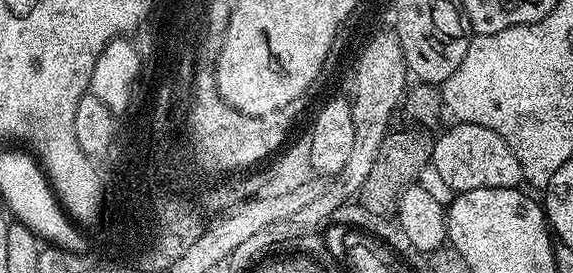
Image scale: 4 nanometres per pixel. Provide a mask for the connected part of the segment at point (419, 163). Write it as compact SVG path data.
M417 127L395 128L386 134L380 143L372 171L361 178L360 204L375 215L387 216L395 212L398 197L406 190L407 185L417 182L420 171L431 164L434 156L435 134L428 129Z

